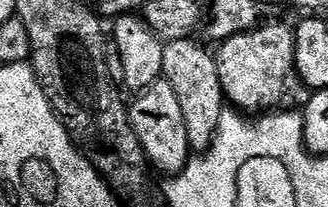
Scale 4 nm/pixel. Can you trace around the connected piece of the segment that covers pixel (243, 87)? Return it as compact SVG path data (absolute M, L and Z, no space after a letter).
M263 22L252 31L245 31L221 40L219 47L222 48L217 48L214 60L216 69L220 72L220 85L226 94L226 102L231 108L242 113L270 113L275 109L283 111L304 109L308 105L312 92L304 85L300 73L296 73L294 27L286 23L265 23Z

